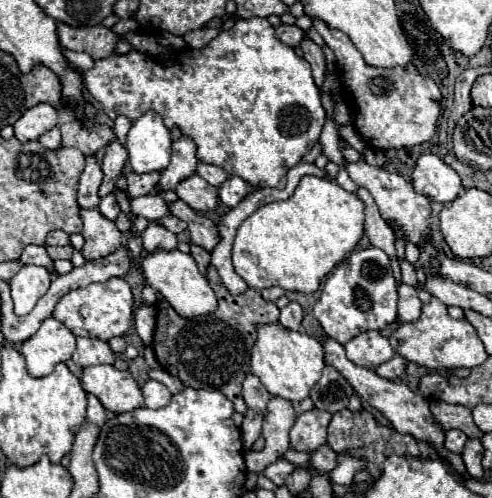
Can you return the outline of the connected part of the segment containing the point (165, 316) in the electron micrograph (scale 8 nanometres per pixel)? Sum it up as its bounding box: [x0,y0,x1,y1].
[152,266,278,414]

